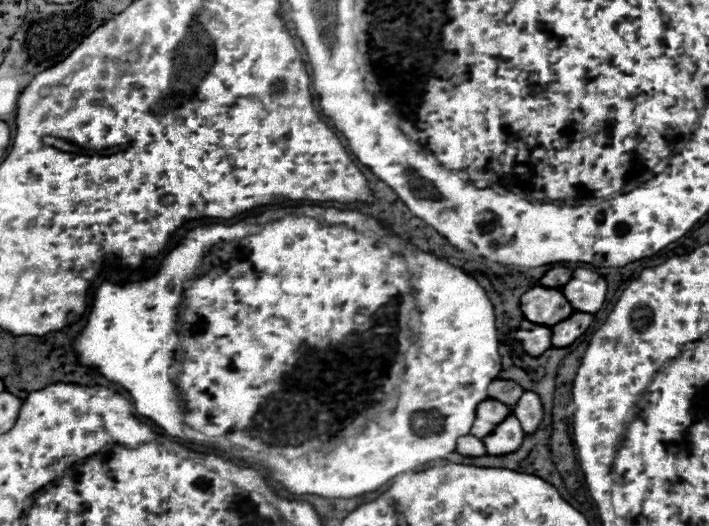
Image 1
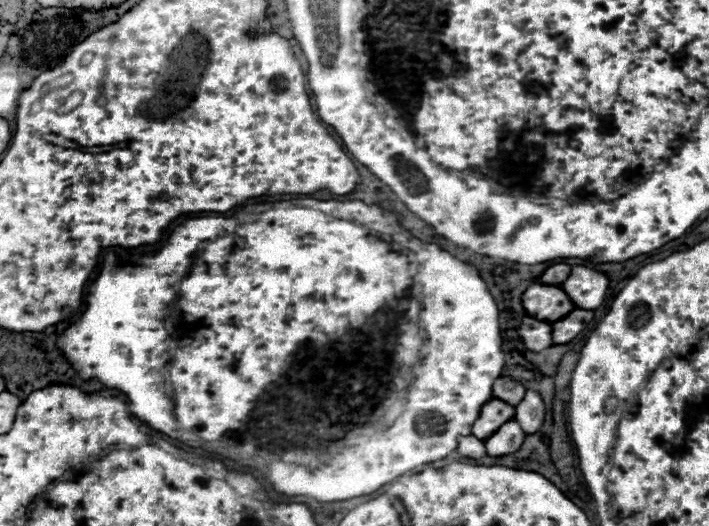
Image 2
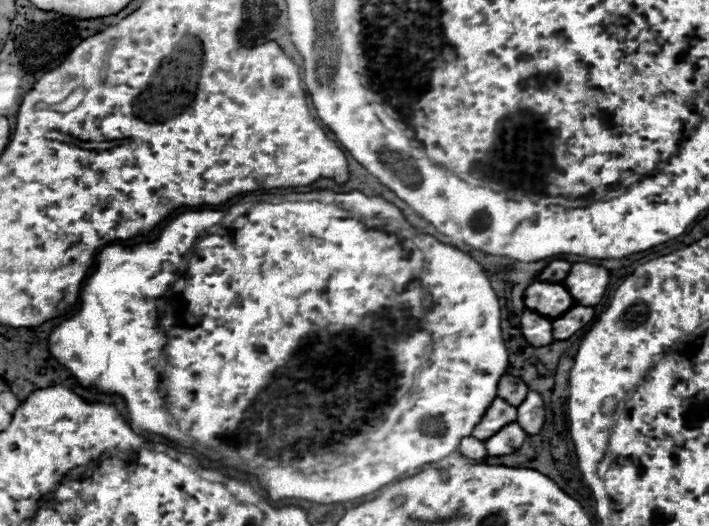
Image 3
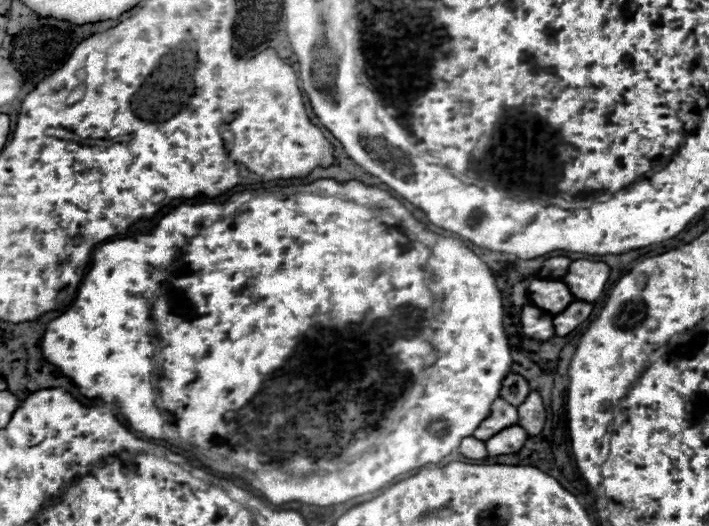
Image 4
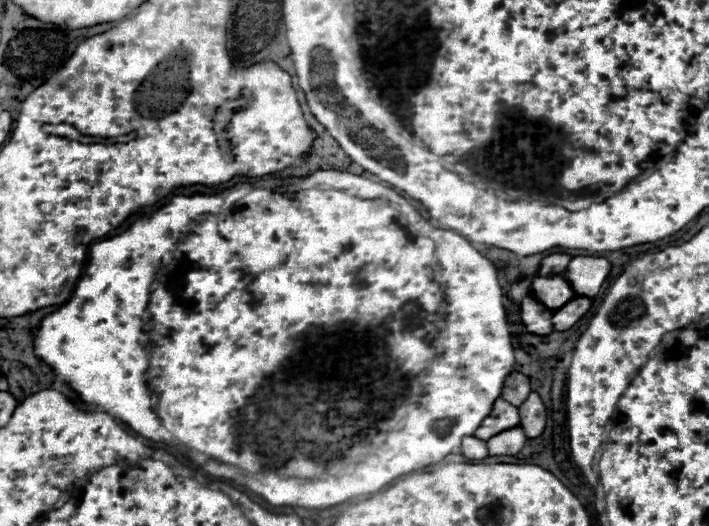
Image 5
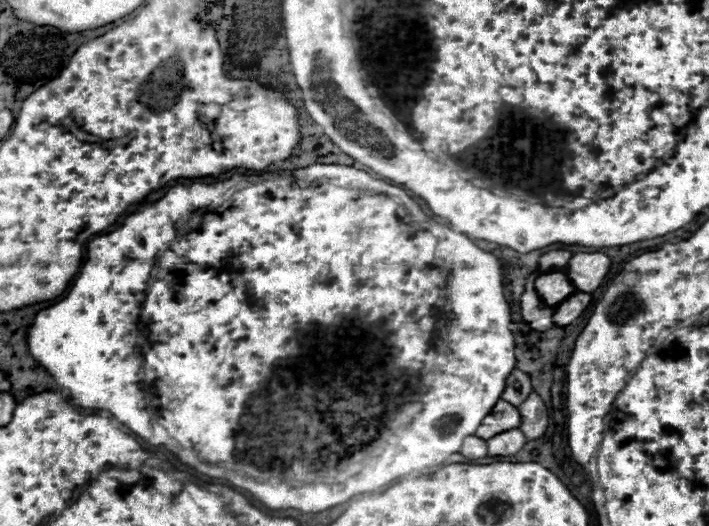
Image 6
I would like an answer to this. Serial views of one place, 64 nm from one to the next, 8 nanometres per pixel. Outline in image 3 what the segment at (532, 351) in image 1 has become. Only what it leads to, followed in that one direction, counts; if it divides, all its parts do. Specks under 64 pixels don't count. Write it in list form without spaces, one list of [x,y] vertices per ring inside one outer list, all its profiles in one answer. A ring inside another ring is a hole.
[[[524,310],[520,326],[522,326],[522,336],[534,348],[548,346],[554,342],[552,340],[552,320],[546,316],[538,316],[536,312]]]

